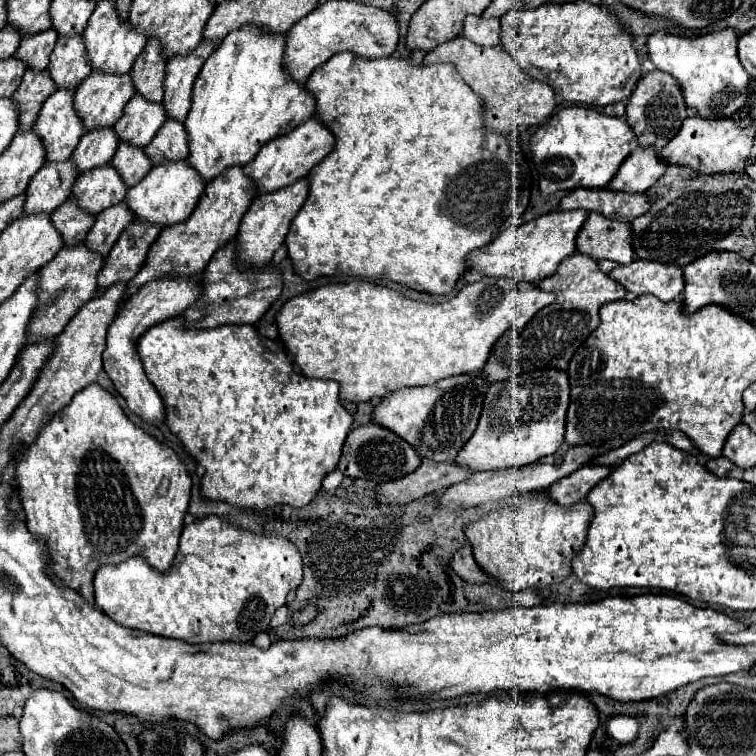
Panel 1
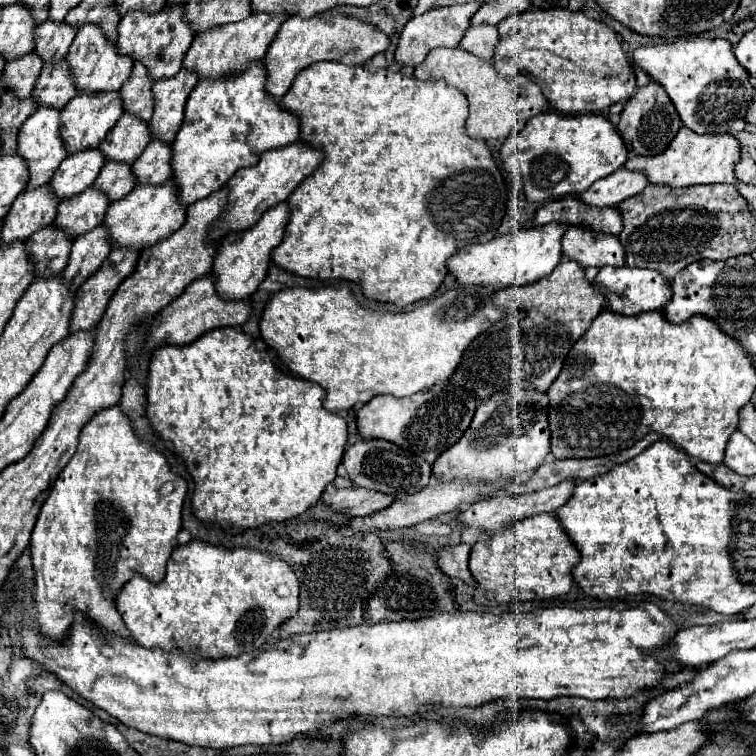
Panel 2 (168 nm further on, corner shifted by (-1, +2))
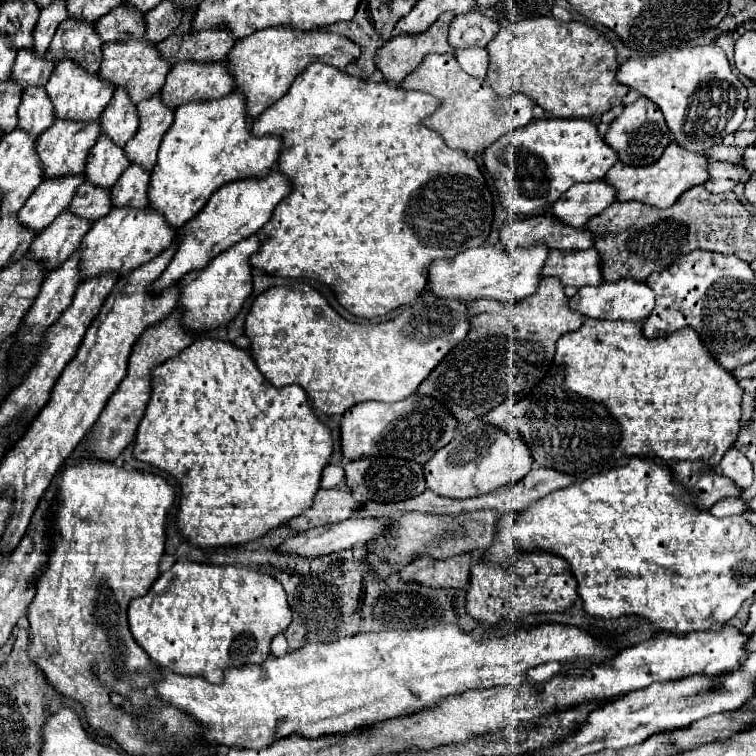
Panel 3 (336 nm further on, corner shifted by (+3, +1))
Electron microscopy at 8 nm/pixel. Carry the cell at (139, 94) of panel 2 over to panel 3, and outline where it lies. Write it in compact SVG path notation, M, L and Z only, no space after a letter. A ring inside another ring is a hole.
M119 87L113 93L113 99L101 113L99 123L101 123L103 135L107 135L119 147L125 147L125 143L137 133L137 127L139 127L137 109L131 103L131 99L127 97L127 91L123 91Z

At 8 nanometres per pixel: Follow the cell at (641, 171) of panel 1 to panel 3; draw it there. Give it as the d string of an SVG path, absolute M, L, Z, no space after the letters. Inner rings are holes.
M605 181L581 183L565 191L565 195L553 203L551 215L571 227L583 227L591 217L599 215L611 203L613 191L609 191L609 185Z

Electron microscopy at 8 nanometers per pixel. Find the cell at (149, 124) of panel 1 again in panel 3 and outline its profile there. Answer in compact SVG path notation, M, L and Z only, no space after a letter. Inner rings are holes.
M101 135L91 147L85 163L85 179L95 187L111 189L121 173L129 167L125 151L117 147L109 137Z

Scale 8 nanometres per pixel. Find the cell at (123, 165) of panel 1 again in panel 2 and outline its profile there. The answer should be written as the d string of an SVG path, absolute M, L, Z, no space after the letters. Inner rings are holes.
M107 160L99 178L95 180L95 186L99 190L105 190L105 194L109 194L109 200L113 202L113 200L129 194L129 190L133 190L133 186L135 186L135 180L137 178L131 170L131 164Z

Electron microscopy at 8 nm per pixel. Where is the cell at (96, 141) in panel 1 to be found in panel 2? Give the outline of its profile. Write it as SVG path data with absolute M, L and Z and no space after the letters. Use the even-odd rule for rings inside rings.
M87 148L69 154L69 158L61 162L57 174L51 178L51 190L59 194L61 200L71 198L95 182L103 164L105 154L99 148Z

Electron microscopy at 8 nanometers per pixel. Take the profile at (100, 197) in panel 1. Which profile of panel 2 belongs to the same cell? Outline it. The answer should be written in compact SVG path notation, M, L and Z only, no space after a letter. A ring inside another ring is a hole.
M89 186L81 194L67 198L57 208L55 222L61 222L69 234L81 236L89 232L93 226L99 226L109 208L109 198L95 186Z

